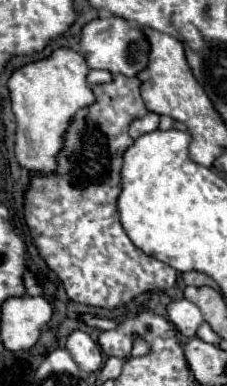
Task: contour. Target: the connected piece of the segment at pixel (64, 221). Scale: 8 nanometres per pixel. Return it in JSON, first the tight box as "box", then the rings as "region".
{"box":[25,74,177,308],"region":[[[121,74],[109,84],[93,86],[93,94],[97,100],[93,106],[79,110],[75,120],[71,122],[65,134],[65,148],[57,156],[59,162],[57,172],[49,176],[35,176],[25,194],[25,220],[39,248],[39,254],[45,260],[45,264],[61,278],[67,296],[79,304],[117,308],[141,296],[143,292],[169,288],[169,284],[175,284],[177,278],[175,268],[135,248],[133,242],[125,236],[125,230],[121,228],[119,222],[119,210],[117,210],[119,172],[121,172],[123,152],[133,142],[131,136],[127,134],[127,128],[133,122],[133,118],[141,118],[147,114],[139,86],[141,86],[139,78],[129,78]]]}

